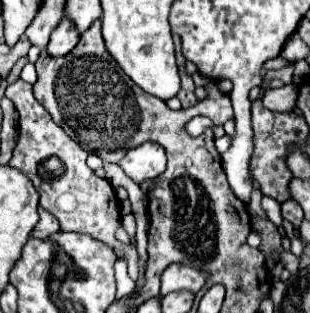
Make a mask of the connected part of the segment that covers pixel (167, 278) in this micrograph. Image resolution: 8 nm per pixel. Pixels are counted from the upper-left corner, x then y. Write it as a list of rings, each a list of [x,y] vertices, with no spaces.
[[[172,264],[166,268],[166,272],[161,276],[160,295],[166,296],[176,290],[190,290],[198,292],[206,284],[208,274],[186,264]]]

